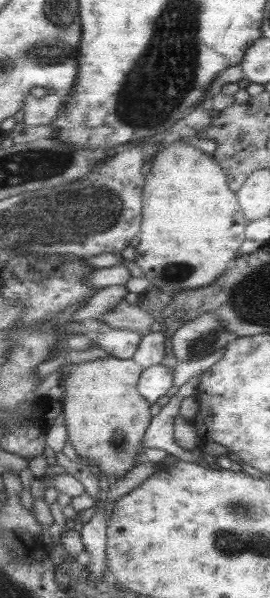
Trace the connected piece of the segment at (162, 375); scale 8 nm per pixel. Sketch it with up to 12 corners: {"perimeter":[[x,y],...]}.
{"perimeter":[[161,364],[141,370],[137,393],[149,405],[172,386],[172,369]]}

